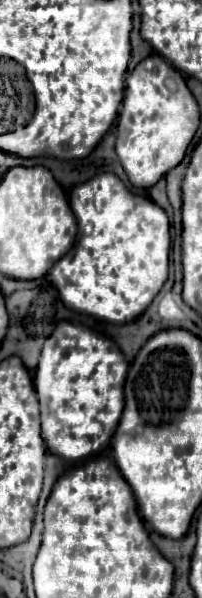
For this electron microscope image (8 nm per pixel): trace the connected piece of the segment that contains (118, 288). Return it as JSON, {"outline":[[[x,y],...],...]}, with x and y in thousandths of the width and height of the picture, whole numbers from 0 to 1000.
{"outline":[[[500,289],[371,313],[342,326],[342,339],[391,376],[381,403],[361,416],[262,443],[243,467],[292,483],[302,503],[342,517],[470,527],[550,540],[649,540],[748,510],[837,460],[847,390],[827,356],[757,336],[658,326],[569,289]]]}

